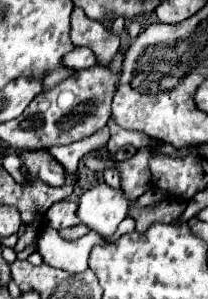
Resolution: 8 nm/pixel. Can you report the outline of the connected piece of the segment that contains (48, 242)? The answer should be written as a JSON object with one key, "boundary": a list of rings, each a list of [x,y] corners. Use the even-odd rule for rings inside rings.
{"boundary":[[[45,227],[37,241],[37,251],[41,253],[41,259],[45,265],[67,273],[81,273],[89,267],[87,265],[89,249],[97,243],[105,243],[105,241],[93,231],[81,239],[65,241],[63,237],[59,237],[55,229]]]}

